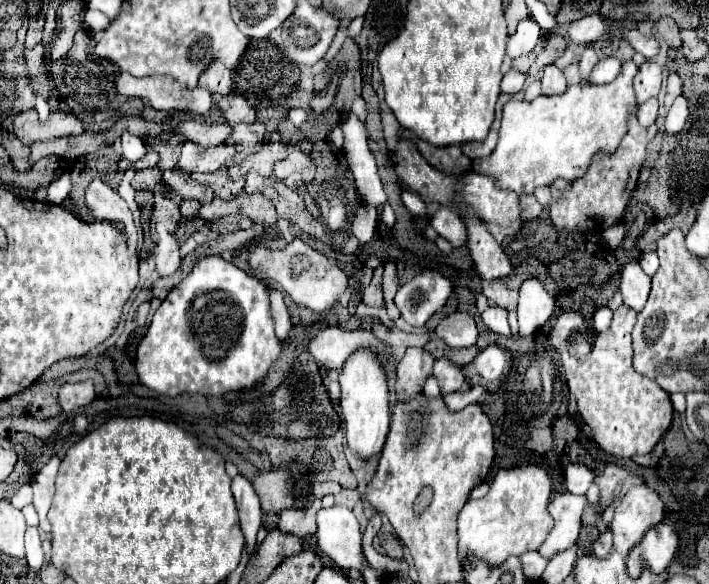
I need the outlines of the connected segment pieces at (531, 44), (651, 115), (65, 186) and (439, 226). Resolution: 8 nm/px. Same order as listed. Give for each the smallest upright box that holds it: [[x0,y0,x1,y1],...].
[[507,20,541,58],[637,98,659,126],[49,171,71,204],[431,206,467,248]]

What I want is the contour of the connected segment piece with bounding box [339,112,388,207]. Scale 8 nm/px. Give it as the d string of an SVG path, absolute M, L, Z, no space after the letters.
M349 112L349 114L343 116L339 126L345 132L343 150L345 150L349 168L351 168L351 172L355 176L358 192L361 192L365 204L383 207L388 202L388 199L380 180L375 157L371 154L369 144L367 144L365 122L359 122L357 116L353 112Z

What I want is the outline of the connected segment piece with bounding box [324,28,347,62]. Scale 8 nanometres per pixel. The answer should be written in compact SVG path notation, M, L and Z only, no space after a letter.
M341 28L340 30L338 30L329 50L326 52L324 56L324 60L326 62L329 62L337 55L346 38L347 38L346 28Z

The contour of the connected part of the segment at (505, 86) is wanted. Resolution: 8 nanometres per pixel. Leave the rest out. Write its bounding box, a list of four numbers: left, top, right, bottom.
[501,70,525,94]

